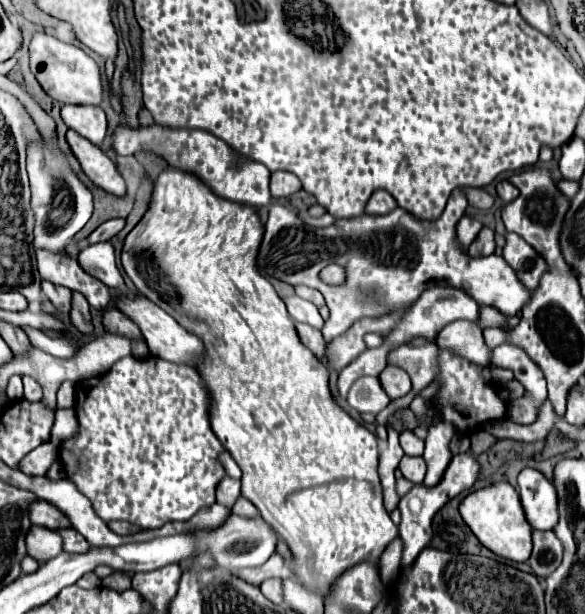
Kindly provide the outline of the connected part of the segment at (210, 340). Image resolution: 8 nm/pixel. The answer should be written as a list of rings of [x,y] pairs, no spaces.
[[[166,168],[158,176],[158,180],[154,182],[154,194],[152,194],[152,202],[150,202],[148,212],[136,224],[136,228],[126,236],[120,260],[122,260],[124,272],[134,282],[138,292],[142,292],[148,300],[152,300],[154,304],[164,308],[170,316],[174,316],[178,320],[178,324],[182,324],[186,330],[190,330],[192,334],[196,334],[204,342],[204,354],[196,360],[194,368],[200,374],[200,378],[204,380],[206,390],[210,392],[210,410],[208,410],[210,426],[212,426],[214,434],[218,436],[218,440],[222,442],[222,446],[232,454],[232,458],[236,460],[236,464],[242,470],[240,492],[244,498],[248,498],[258,508],[260,516],[284,538],[284,542],[292,550],[292,554],[294,554],[292,570],[294,570],[298,582],[308,586],[310,590],[318,590],[324,596],[328,592],[330,584],[344,570],[352,568],[354,564],[360,564],[360,562],[378,564],[380,554],[398,536],[398,530],[392,524],[392,520],[382,504],[382,488],[380,488],[380,478],[378,478],[378,440],[370,430],[360,426],[352,416],[348,416],[346,410],[342,410],[336,404],[336,400],[330,392],[328,368],[300,342],[294,320],[290,318],[290,314],[286,310],[286,304],[276,294],[272,284],[268,280],[264,280],[264,276],[258,272],[256,256],[258,256],[260,240],[262,240],[262,224],[260,224],[260,218],[258,218],[254,208],[222,200],[216,194],[212,194],[196,176]]]

